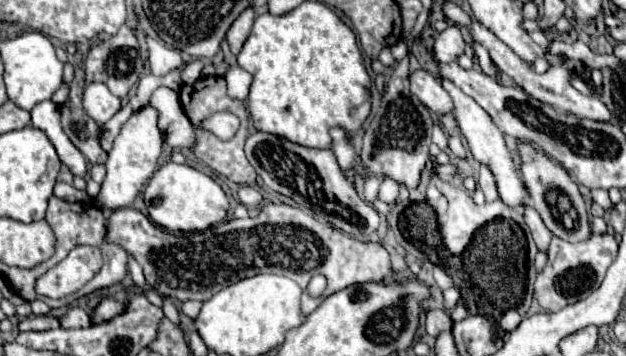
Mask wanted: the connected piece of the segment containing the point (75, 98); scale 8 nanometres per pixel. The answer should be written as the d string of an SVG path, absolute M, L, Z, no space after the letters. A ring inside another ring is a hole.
M74 69L74 79L70 83L70 95L60 109L60 121L64 133L70 141L84 153L90 165L104 163L106 151L100 147L100 127L84 113L82 109L82 91L84 91L84 69Z

